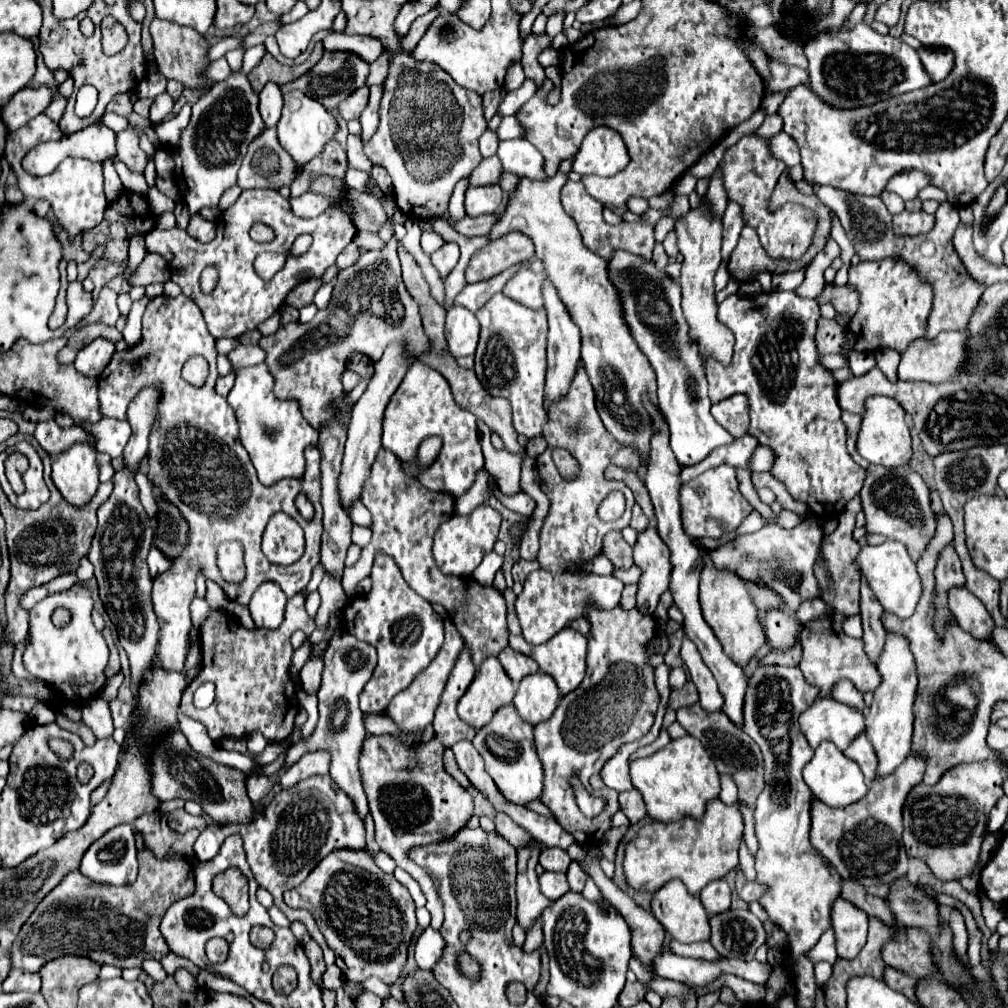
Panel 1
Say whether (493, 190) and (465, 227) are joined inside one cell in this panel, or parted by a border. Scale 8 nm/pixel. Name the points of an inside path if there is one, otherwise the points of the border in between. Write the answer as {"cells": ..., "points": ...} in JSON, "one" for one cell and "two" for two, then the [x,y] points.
{"cells":"two","points":[[466,215],[476,218],[479,216],[489,215],[498,212],[501,209]]}

